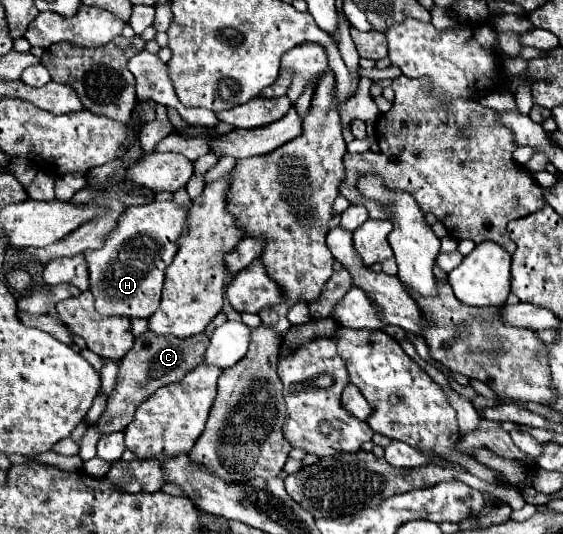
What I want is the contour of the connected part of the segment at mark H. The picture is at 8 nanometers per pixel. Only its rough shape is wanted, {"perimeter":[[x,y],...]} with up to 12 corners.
{"perimeter":[[174,201],[128,207],[84,251],[100,315],[148,319],[186,229]]}

